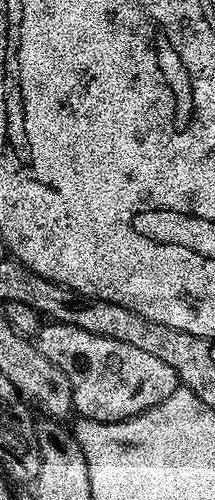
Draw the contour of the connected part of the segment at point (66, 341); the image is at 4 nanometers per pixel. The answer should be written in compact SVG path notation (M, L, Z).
M45 322L35 336L34 344L69 378L75 414L85 419L93 419L95 423L117 423L141 415L154 405L166 401L166 397L173 395L178 386L174 369L170 369L170 365L165 365L163 361L158 361L158 357L153 357L143 349L137 349L135 345L126 345L123 341L114 341L110 337L86 333L86 329L78 329L74 325Z

